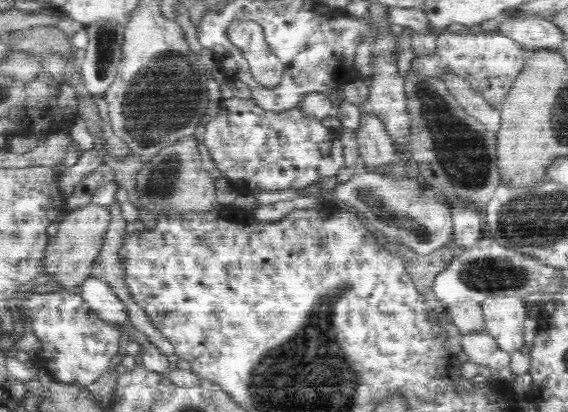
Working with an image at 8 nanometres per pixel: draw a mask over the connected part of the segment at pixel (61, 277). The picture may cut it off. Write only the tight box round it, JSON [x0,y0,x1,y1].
[42,204,110,293]

